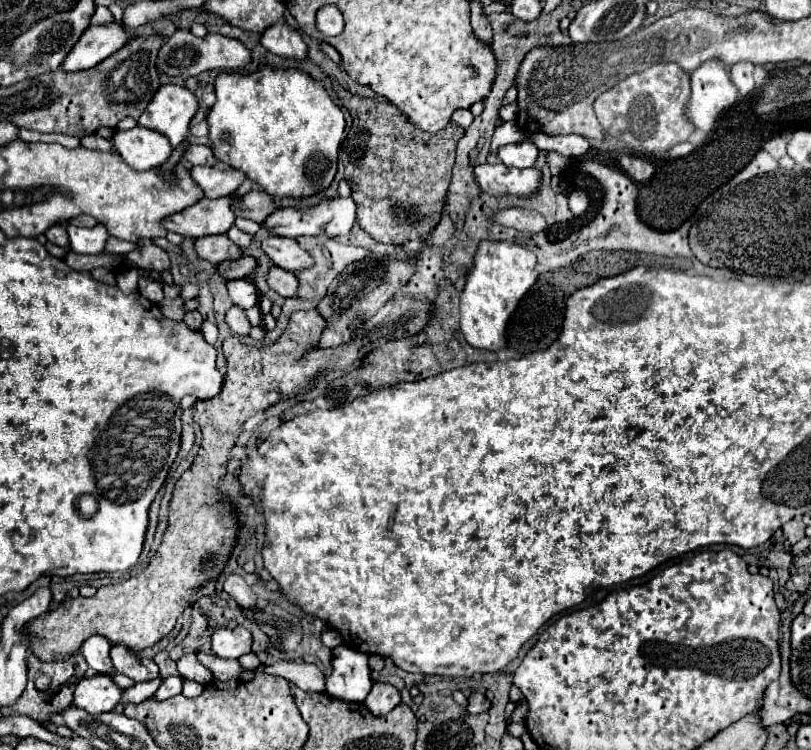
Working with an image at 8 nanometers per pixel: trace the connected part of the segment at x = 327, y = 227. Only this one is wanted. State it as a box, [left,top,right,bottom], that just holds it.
[266,197,356,237]

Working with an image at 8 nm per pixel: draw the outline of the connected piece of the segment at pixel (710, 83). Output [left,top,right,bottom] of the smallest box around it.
[686,61,736,131]

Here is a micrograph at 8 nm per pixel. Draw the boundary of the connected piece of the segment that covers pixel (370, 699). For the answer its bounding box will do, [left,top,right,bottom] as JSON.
[364,683,400,715]

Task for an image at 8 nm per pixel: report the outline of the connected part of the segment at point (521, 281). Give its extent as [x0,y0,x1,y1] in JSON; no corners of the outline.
[460,241,536,351]

